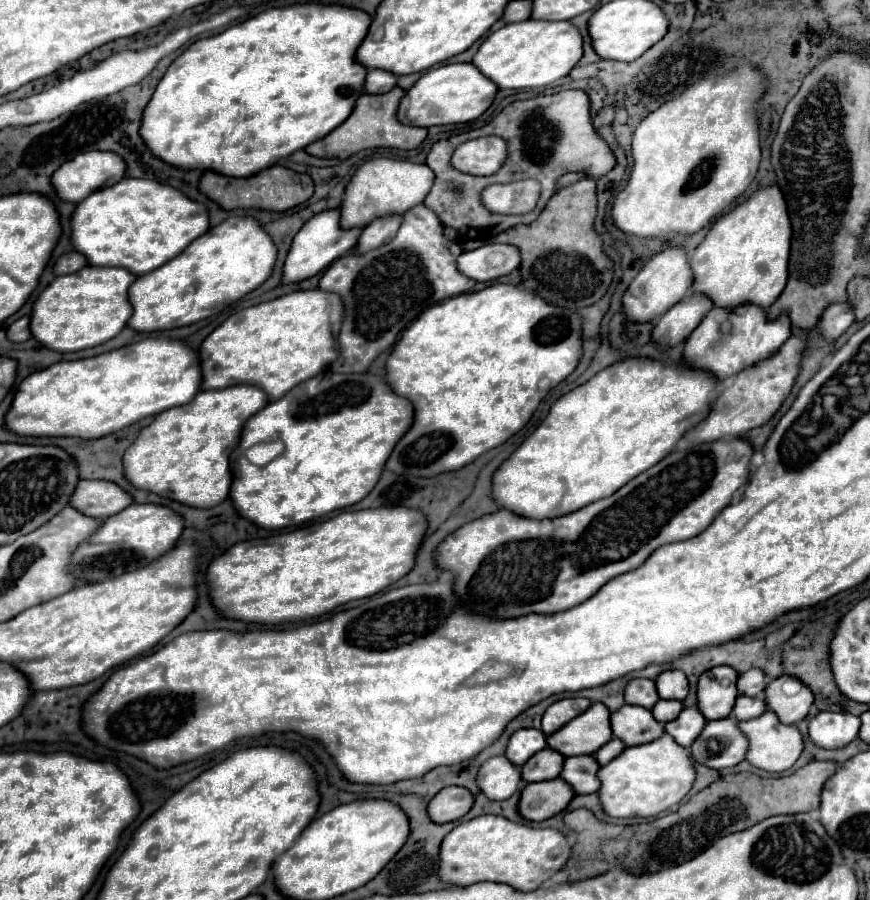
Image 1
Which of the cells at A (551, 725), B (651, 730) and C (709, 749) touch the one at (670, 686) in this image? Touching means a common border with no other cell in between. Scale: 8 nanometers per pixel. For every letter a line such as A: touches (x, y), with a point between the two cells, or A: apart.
A: apart
B: apart
C: apart

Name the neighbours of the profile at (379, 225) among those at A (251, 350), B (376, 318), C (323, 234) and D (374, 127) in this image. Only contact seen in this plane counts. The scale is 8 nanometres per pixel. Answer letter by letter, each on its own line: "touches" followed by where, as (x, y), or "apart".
A: apart
B: touches (382, 242)
C: touches (358, 238)
D: apart

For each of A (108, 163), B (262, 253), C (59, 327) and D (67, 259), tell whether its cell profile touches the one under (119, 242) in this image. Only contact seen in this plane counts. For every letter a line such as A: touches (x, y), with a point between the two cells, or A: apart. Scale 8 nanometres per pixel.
A: touches (103, 188)
B: touches (177, 255)
C: touches (115, 266)
D: touches (83, 254)

